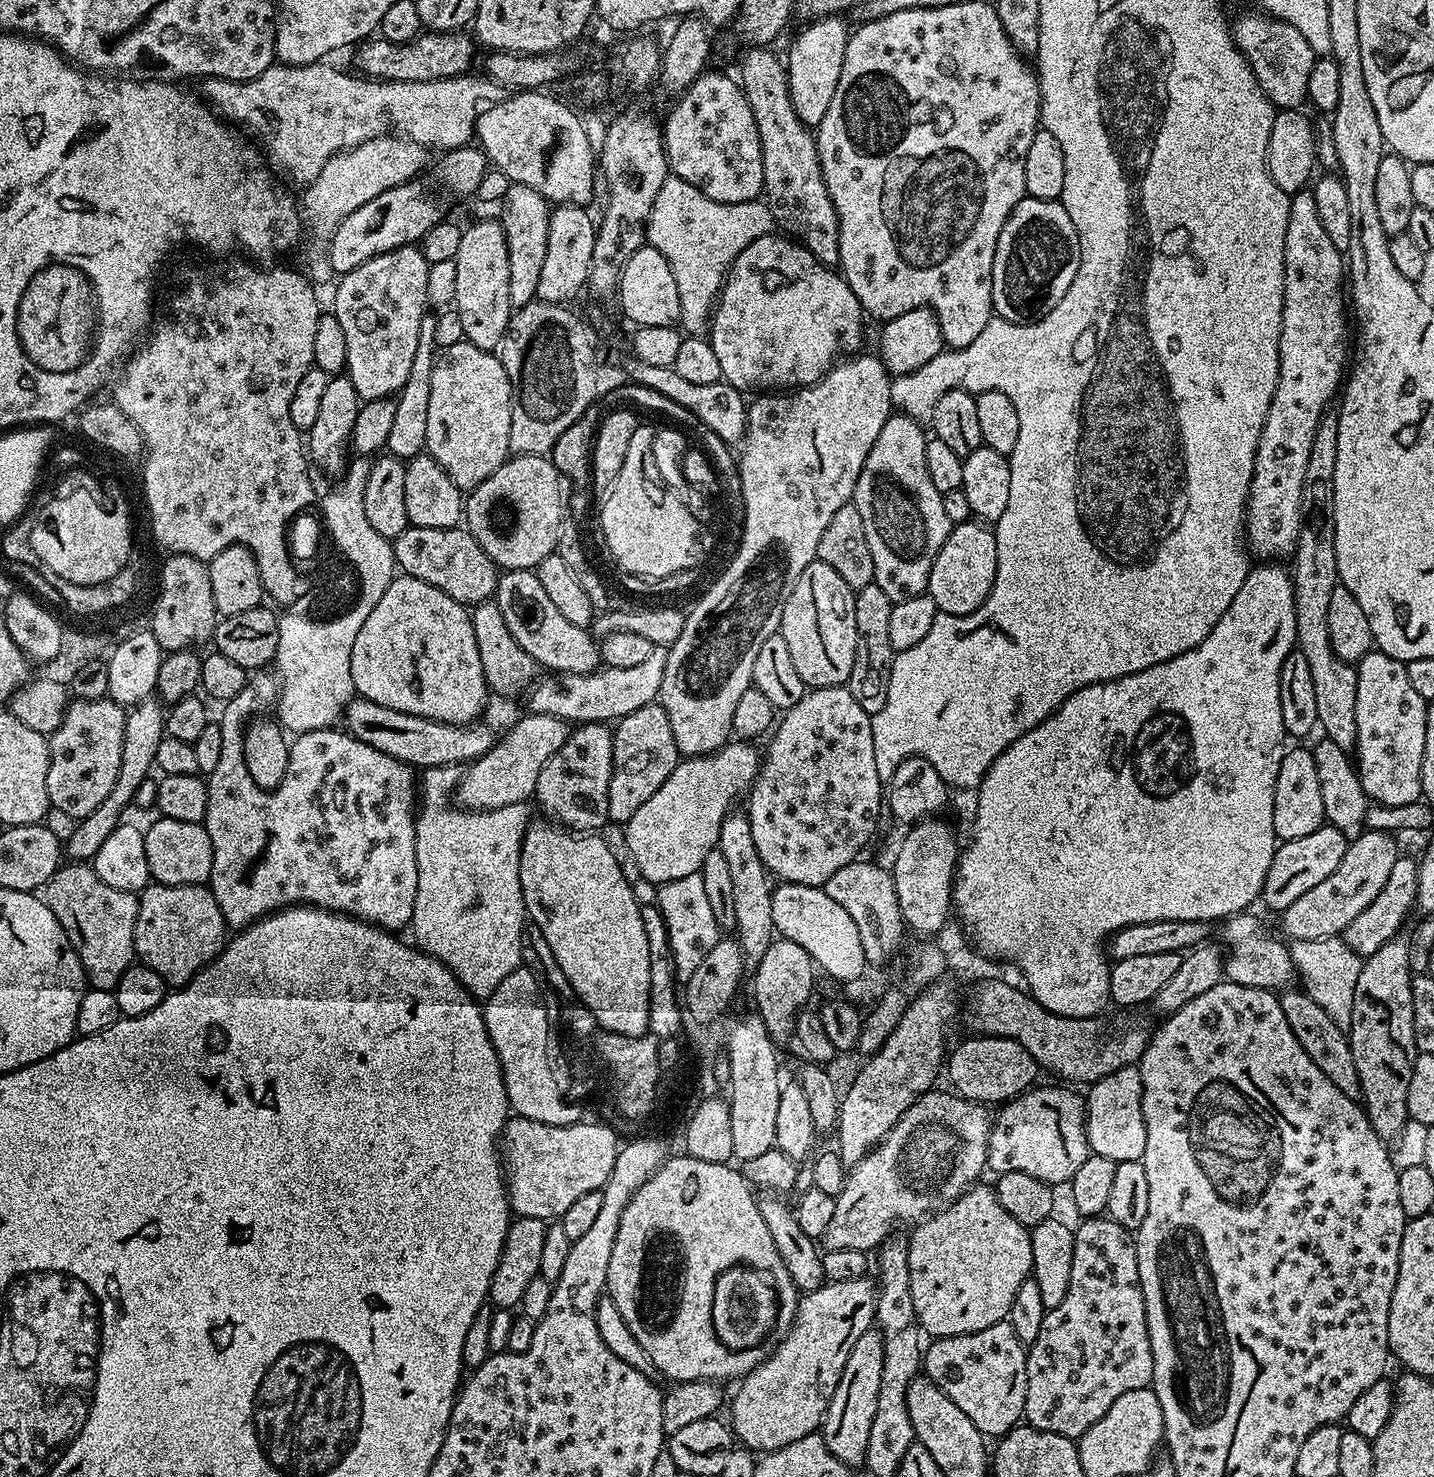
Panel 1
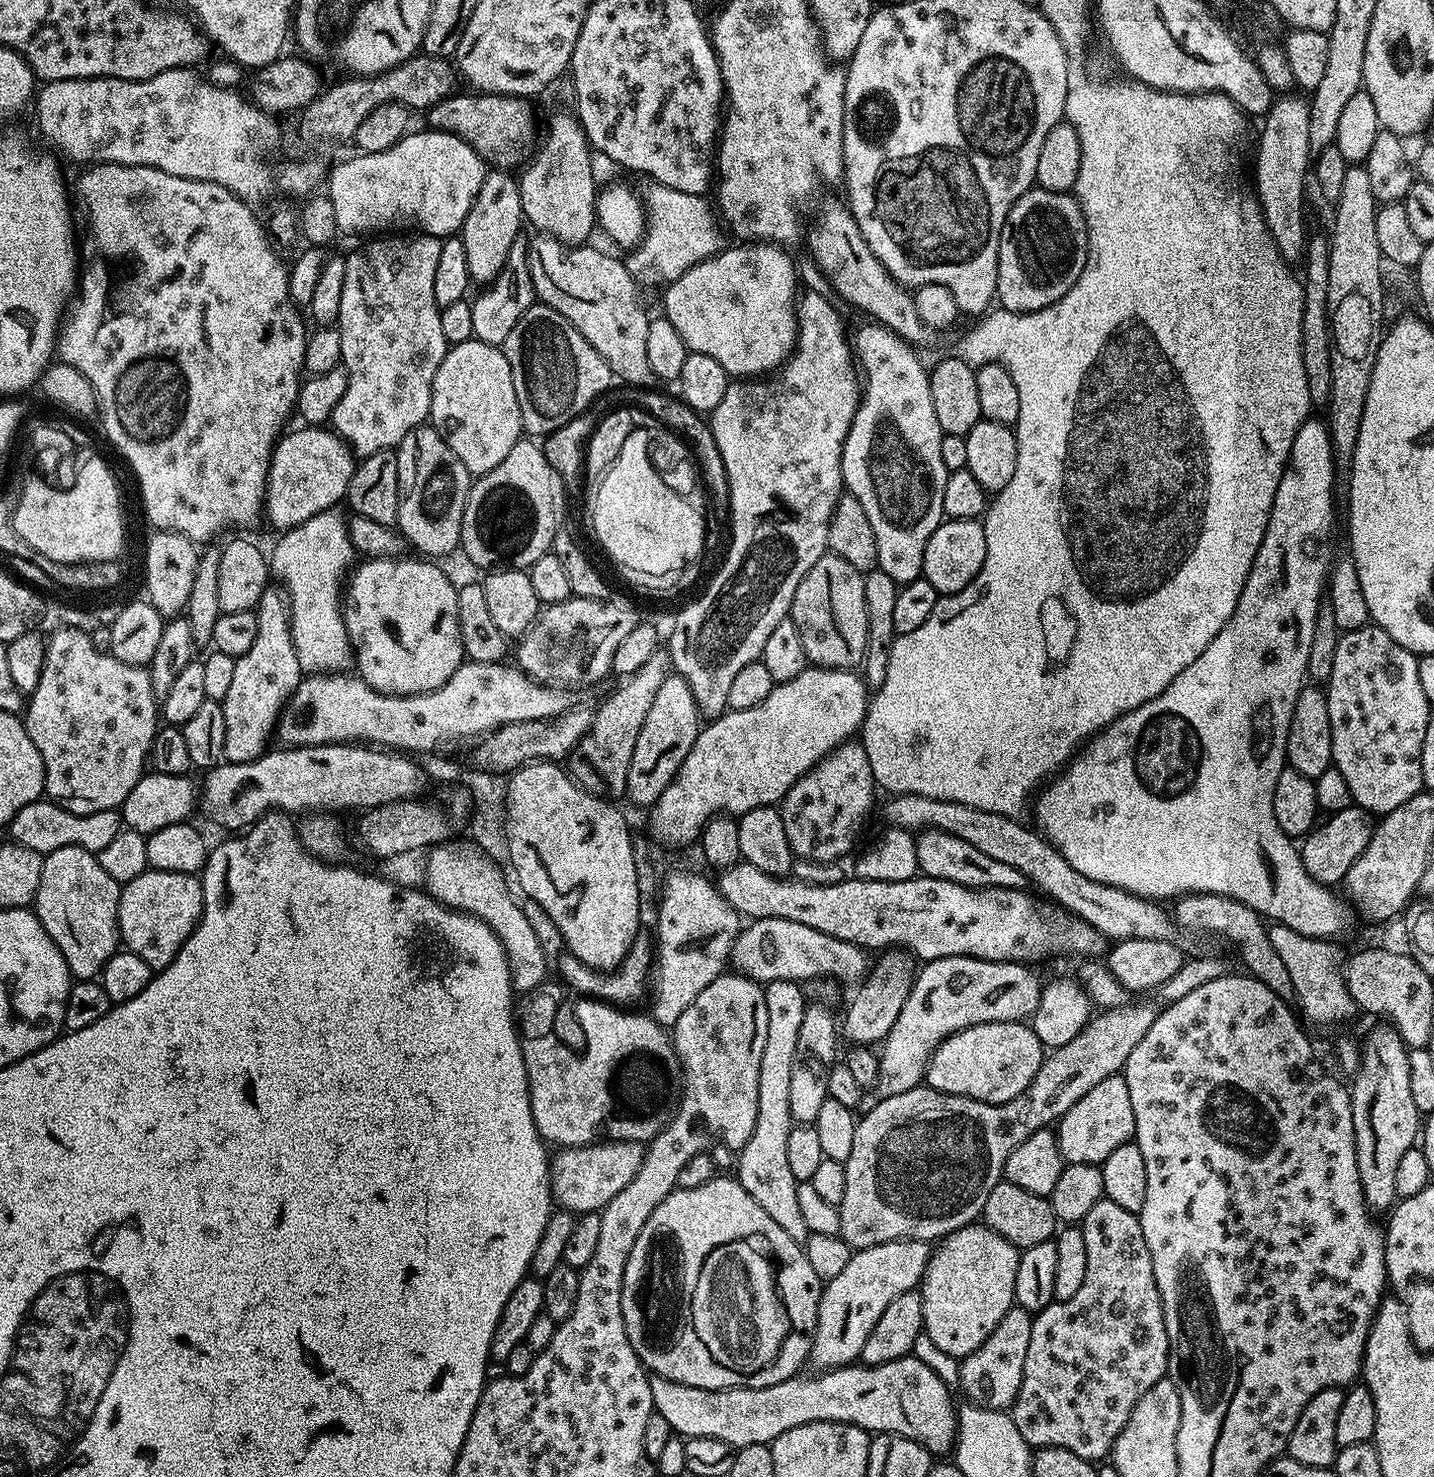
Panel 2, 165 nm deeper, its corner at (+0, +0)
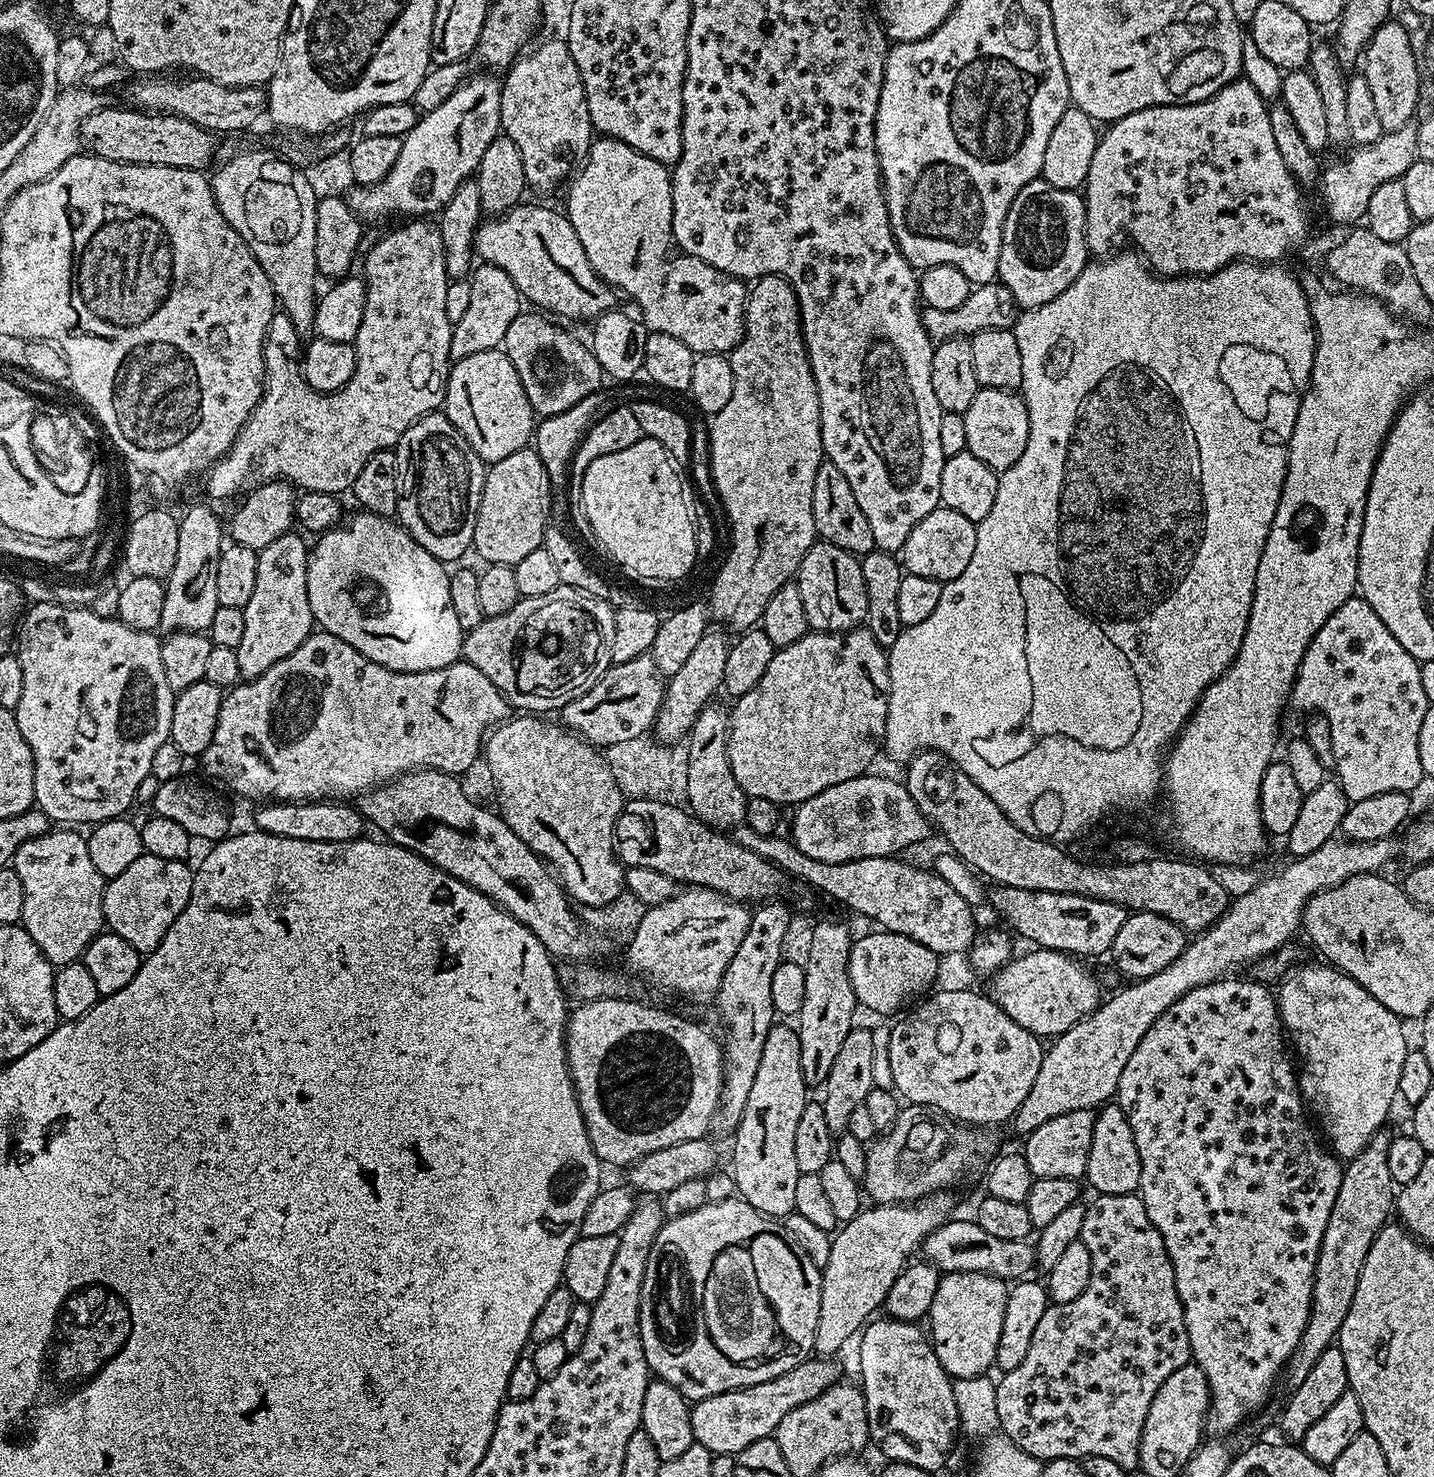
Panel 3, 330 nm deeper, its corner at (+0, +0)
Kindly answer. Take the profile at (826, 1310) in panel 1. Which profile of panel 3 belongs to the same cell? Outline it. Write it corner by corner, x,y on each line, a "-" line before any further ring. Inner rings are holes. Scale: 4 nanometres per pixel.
949,1218
943,1224
939,1224
924,1239
922,1256
927,1263
936,1265
944,1274
977,1272
1005,1282
1019,1282
1031,1273
1028,1271
1036,1268
1036,1250
1028,1240
998,1238
995,1234
982,1230
982,1226
978,1226
972,1218

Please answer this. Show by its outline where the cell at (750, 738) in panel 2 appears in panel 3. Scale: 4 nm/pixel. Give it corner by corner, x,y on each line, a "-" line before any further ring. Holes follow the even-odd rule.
867,627
854,628
850,632
813,632
809,631
798,642
785,648
776,649
770,658
770,666
766,666
766,674
762,674
758,686
754,690
735,697
733,708
730,708
730,731
728,733
728,756
730,769
738,780
738,785
751,798
766,798
770,802
785,805
798,805
814,798
814,794
822,794
830,786
838,786
838,782
846,782
855,776
863,776
869,771
876,751
881,751
886,730
886,710
888,709
888,691
890,690
890,674
888,673
888,653
870,634

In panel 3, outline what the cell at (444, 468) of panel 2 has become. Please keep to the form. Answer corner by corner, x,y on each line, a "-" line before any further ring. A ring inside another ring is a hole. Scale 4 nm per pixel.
440,410
431,412
418,422
414,422
410,426
410,430
406,430
406,434
402,434
394,451
398,458
396,516
399,523
414,538
414,542
418,542
418,546
430,550
430,554
434,554
434,558
445,562
455,562
467,547
472,546
474,522
482,498
482,486
486,471
484,461
472,449
470,442
466,442
466,438
458,430
458,426
454,426
454,422
450,422
450,418

